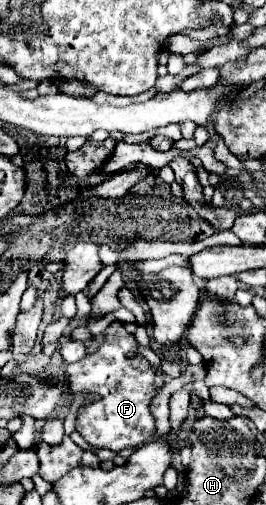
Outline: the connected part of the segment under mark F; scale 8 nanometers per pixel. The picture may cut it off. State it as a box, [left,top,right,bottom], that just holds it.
[67,320,157,452]

